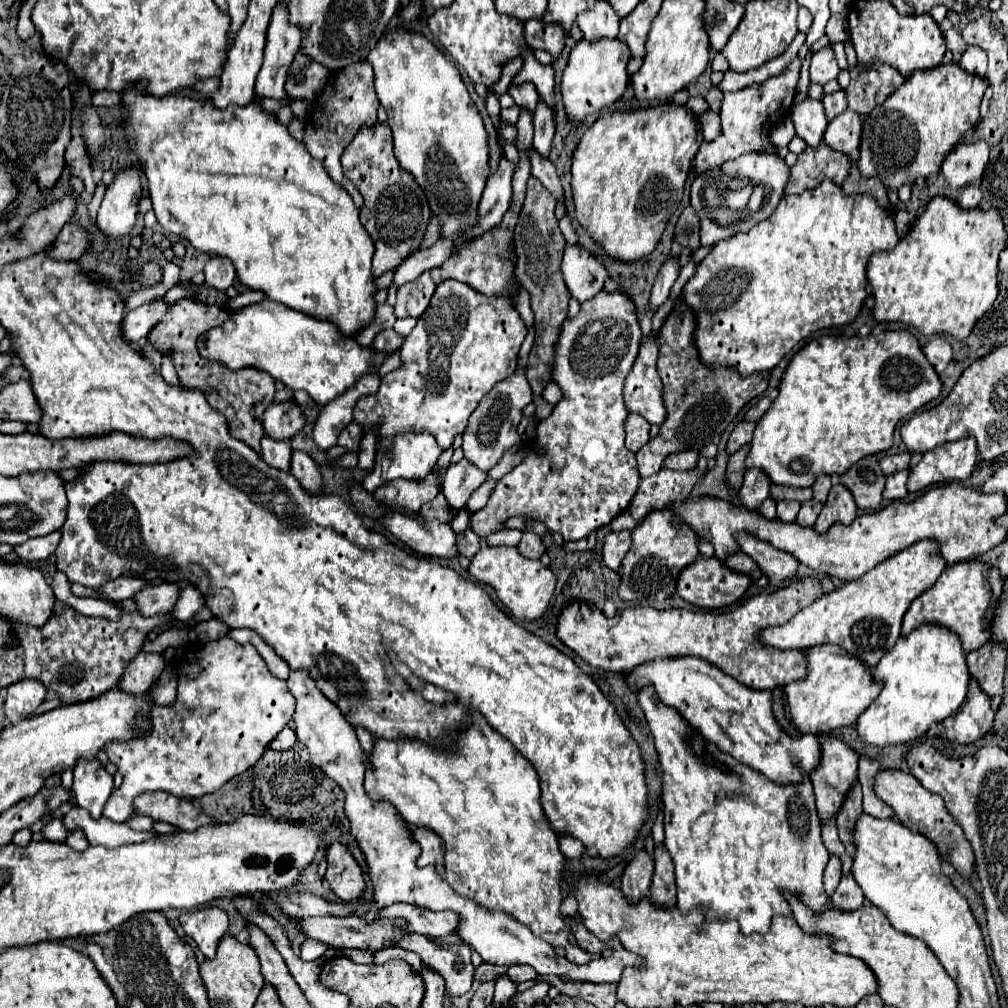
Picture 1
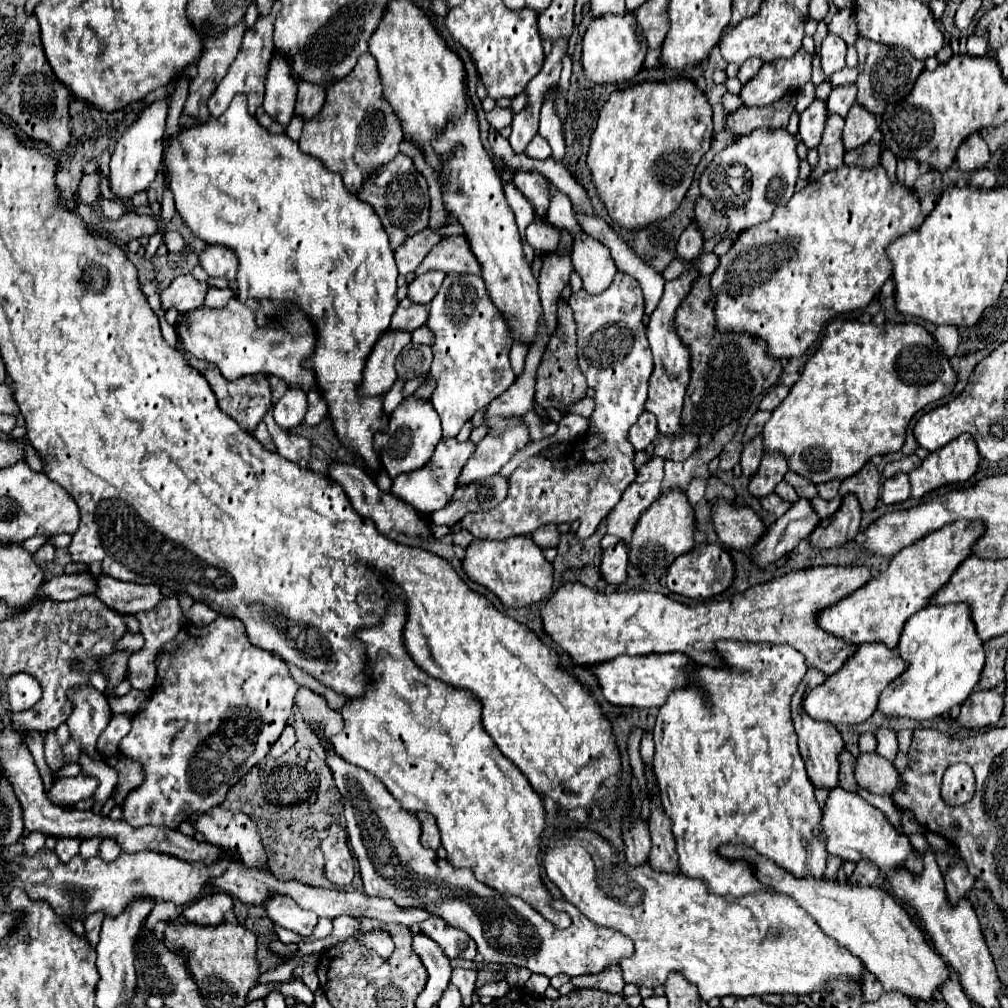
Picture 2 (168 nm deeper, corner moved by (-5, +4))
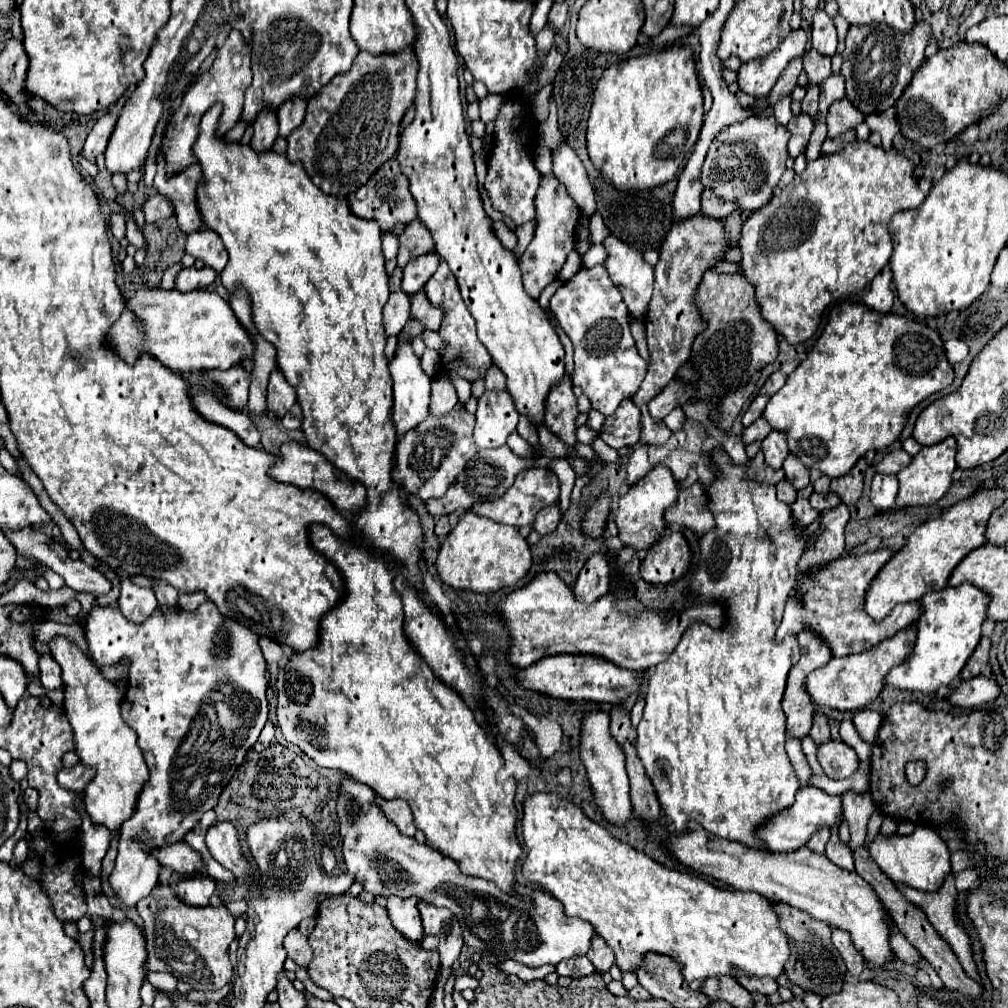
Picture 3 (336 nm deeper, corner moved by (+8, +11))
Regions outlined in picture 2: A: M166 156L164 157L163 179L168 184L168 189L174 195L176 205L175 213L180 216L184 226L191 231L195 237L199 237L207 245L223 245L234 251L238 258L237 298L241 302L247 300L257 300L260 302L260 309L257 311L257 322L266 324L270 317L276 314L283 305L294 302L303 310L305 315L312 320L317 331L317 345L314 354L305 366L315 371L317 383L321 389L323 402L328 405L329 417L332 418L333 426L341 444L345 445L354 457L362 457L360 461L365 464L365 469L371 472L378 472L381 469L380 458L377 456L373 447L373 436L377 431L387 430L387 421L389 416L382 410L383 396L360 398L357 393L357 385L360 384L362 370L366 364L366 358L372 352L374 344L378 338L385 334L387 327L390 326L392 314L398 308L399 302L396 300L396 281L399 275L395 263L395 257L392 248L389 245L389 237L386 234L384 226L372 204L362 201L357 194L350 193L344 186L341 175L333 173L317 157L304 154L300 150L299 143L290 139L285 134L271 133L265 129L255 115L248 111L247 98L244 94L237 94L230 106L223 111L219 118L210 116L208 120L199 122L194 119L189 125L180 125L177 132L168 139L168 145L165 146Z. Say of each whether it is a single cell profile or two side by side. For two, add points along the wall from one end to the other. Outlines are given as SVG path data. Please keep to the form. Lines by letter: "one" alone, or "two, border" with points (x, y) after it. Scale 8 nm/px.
A: one

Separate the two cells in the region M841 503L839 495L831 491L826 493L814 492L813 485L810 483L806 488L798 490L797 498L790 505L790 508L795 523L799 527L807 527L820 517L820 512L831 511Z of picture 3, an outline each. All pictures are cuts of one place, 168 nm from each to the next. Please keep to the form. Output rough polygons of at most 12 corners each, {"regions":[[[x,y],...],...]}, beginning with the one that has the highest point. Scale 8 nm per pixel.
{"regions":[[[811,483],[798,490],[790,505],[795,523],[807,527],[820,517],[810,503]],[[813,491],[810,503],[824,512],[837,508],[842,501],[834,492]]]}

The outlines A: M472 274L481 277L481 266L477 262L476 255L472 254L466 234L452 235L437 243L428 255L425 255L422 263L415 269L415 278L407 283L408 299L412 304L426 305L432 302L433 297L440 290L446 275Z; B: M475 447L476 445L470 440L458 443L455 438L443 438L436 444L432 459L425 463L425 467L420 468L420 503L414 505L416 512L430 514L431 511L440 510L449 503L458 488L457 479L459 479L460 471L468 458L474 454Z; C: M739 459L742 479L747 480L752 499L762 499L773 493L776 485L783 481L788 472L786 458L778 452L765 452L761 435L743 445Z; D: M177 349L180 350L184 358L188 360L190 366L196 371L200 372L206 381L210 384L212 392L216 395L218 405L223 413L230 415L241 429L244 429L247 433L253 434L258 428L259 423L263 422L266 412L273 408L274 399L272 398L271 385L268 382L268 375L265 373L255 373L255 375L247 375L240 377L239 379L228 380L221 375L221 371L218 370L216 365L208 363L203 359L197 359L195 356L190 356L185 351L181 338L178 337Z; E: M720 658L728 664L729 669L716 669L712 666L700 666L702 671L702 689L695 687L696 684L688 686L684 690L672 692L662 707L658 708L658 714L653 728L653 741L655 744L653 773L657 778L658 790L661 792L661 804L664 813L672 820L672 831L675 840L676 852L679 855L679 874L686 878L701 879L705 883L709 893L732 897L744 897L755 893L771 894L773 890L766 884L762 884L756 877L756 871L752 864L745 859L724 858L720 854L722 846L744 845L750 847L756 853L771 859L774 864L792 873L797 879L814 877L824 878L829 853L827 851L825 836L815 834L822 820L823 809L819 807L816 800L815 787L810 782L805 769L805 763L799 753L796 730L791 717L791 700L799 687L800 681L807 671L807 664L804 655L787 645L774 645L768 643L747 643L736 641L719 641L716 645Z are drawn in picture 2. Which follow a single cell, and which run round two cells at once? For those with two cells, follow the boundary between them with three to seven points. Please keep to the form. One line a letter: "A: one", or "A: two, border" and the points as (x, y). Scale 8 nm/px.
A: two, border (446, 274), (442, 270), (432, 269), (415, 276)
B: one
C: two, border (765, 452), (760, 458), (755, 472), (746, 479)
D: one
E: one

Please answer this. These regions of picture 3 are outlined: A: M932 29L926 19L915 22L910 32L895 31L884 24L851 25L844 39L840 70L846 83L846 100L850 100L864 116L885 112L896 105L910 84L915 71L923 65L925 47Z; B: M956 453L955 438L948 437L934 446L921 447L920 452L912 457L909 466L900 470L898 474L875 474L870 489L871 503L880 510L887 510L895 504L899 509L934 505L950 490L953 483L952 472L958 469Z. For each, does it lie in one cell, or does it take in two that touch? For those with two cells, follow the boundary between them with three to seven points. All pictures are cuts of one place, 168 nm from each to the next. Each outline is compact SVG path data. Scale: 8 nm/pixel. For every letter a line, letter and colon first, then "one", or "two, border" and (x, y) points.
A: one
B: two, border (896, 475), (897, 489), (896, 503)

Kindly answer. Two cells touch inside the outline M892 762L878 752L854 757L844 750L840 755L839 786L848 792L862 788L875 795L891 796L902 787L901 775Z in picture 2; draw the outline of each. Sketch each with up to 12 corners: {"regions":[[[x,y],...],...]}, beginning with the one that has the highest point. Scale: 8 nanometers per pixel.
{"regions":[[[847,750],[840,755],[839,786],[848,792],[859,789],[856,758]],[[877,753],[856,758],[859,788],[892,795],[902,787],[893,761]]]}

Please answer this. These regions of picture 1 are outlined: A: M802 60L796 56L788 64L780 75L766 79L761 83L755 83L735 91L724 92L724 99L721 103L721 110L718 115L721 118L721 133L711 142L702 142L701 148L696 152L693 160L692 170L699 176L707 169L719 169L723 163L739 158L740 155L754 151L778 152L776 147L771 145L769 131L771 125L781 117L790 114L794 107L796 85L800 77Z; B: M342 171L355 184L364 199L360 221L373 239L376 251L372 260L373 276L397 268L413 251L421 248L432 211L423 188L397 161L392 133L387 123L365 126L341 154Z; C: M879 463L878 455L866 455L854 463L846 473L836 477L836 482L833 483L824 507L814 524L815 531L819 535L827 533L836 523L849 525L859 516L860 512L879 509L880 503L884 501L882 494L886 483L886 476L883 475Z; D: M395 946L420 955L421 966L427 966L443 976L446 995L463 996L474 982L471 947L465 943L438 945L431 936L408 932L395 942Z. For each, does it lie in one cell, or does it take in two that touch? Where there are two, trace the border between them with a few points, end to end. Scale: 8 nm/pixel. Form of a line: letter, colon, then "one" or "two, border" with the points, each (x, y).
A: one
B: one
C: two, border (835, 482), (841, 483), (846, 488), (860, 511)
D: one

